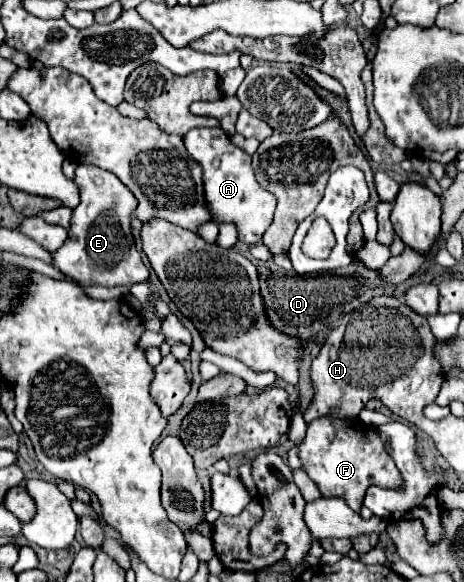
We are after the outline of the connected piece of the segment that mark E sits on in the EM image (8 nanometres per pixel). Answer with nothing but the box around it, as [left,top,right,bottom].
[51,166,149,288]

